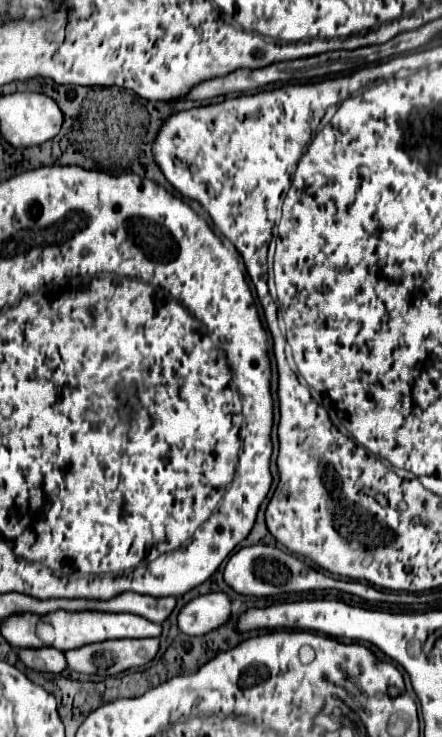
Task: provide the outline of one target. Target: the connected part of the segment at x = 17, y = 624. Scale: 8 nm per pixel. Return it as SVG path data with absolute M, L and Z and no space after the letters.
M25 615L23 619L7 619L7 623L1 623L1 633L11 647L39 649L45 647L45 643L37 635L37 623L39 617L35 615Z

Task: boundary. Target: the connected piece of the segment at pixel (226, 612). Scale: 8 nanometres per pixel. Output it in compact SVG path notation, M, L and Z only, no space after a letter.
M227 593L201 595L189 601L179 613L179 629L185 635L197 637L221 627L231 617L231 599Z

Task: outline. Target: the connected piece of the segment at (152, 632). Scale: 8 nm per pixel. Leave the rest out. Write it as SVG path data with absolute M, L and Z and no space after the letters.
M55 611L51 615L45 615L41 619L43 623L49 623L57 631L57 639L53 643L59 651L71 651L79 649L89 643L101 643L107 639L145 639L145 637L159 637L161 625L151 623L143 617L131 615L131 613L97 613L97 611L83 611L83 613L69 613L69 611Z

